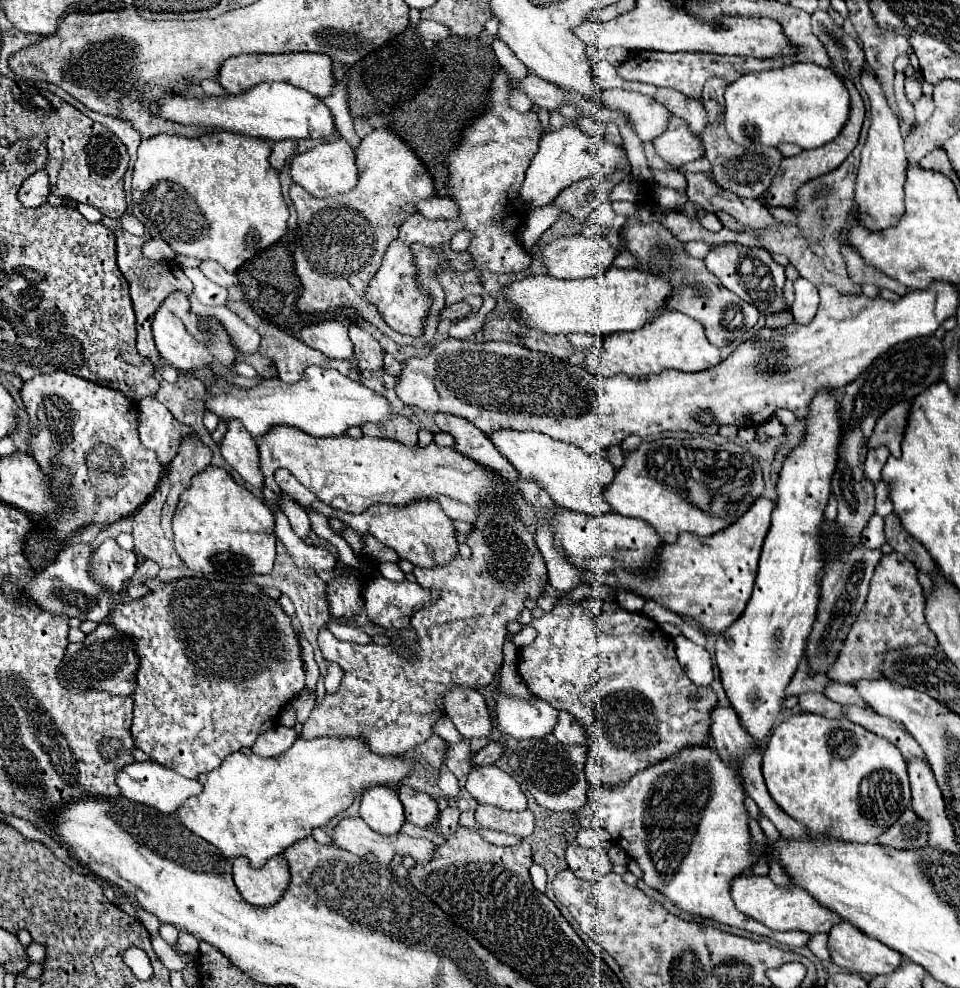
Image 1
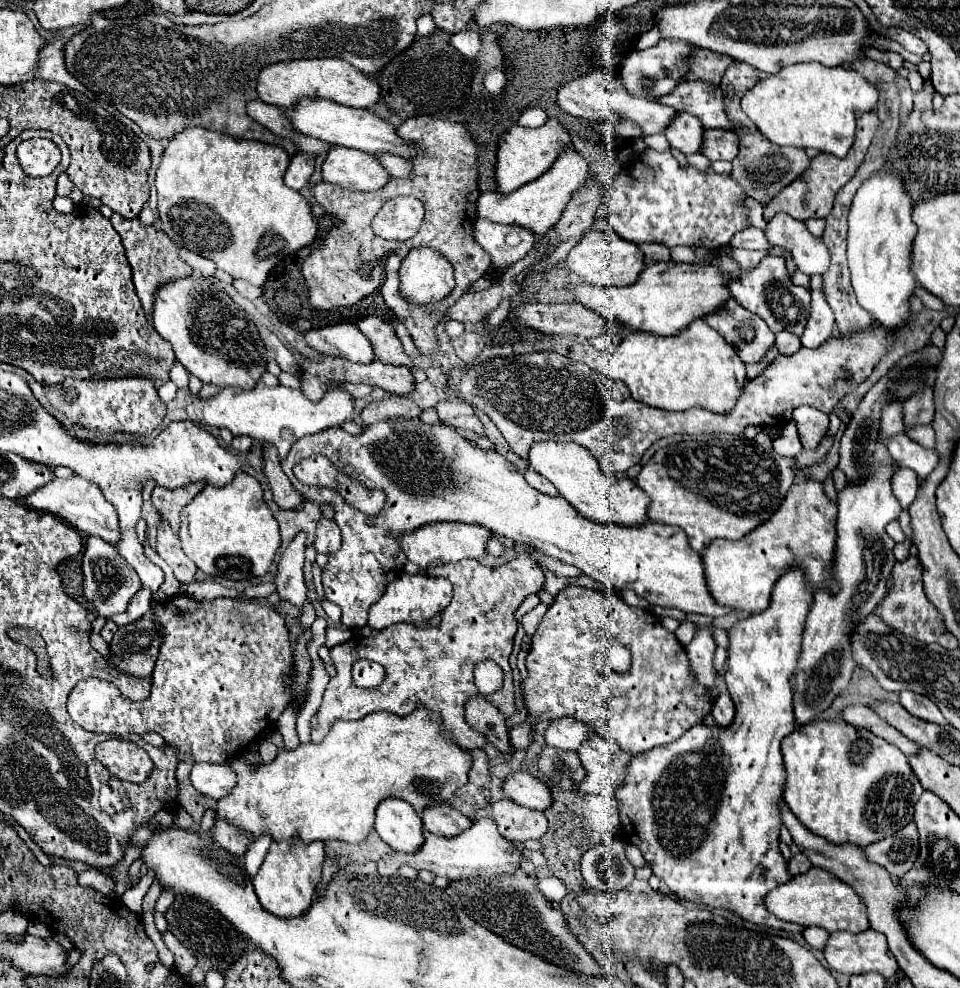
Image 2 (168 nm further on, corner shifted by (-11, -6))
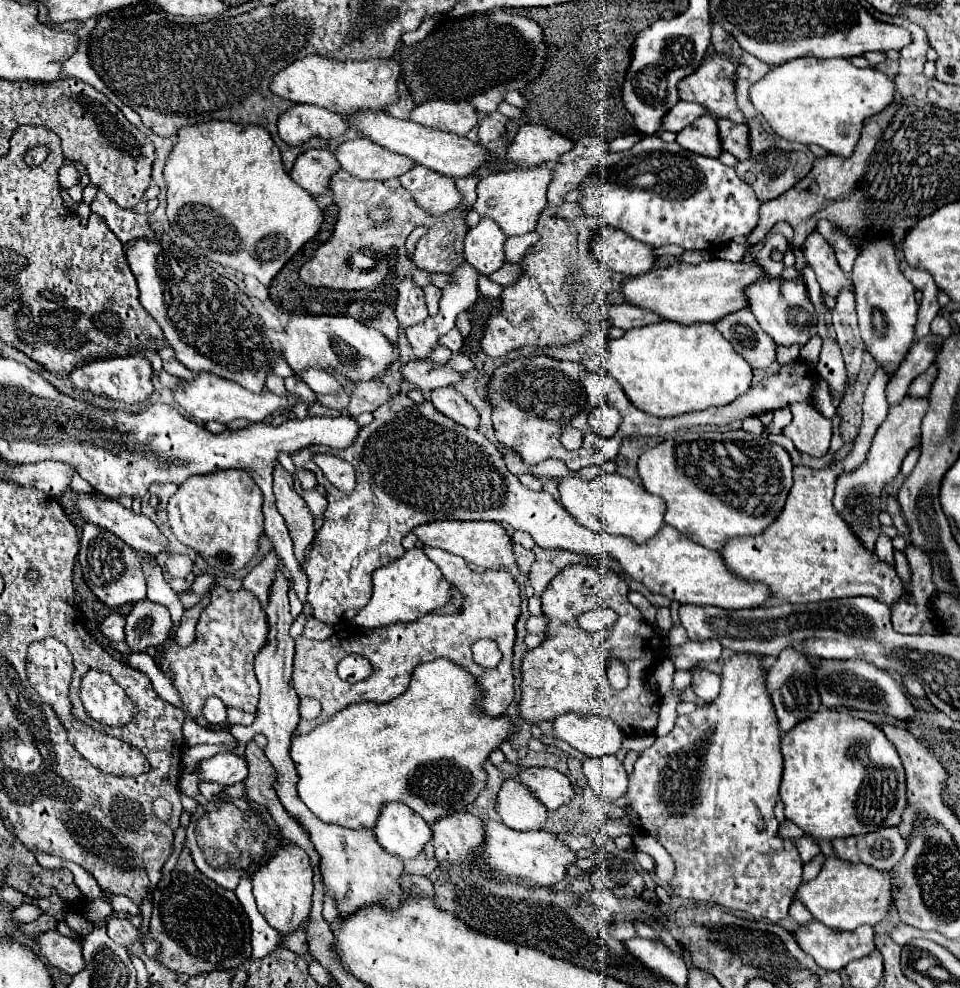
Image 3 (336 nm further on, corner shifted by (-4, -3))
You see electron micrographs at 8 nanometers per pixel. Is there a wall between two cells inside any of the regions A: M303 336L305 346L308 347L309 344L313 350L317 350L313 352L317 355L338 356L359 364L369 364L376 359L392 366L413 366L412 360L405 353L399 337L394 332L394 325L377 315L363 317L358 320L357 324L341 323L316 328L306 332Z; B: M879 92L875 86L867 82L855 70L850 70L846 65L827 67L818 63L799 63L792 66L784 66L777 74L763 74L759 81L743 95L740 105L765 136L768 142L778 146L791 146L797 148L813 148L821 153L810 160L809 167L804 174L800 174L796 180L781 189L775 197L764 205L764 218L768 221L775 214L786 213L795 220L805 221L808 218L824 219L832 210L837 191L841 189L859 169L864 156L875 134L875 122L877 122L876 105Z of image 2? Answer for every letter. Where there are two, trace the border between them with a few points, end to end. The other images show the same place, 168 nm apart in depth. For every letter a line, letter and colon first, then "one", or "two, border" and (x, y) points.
A: two, border (356, 324), (358, 329), (368, 339), (375, 358)
B: two, border (874, 110), (870, 109), (857, 118), (855, 137), (846, 154), (821, 153)

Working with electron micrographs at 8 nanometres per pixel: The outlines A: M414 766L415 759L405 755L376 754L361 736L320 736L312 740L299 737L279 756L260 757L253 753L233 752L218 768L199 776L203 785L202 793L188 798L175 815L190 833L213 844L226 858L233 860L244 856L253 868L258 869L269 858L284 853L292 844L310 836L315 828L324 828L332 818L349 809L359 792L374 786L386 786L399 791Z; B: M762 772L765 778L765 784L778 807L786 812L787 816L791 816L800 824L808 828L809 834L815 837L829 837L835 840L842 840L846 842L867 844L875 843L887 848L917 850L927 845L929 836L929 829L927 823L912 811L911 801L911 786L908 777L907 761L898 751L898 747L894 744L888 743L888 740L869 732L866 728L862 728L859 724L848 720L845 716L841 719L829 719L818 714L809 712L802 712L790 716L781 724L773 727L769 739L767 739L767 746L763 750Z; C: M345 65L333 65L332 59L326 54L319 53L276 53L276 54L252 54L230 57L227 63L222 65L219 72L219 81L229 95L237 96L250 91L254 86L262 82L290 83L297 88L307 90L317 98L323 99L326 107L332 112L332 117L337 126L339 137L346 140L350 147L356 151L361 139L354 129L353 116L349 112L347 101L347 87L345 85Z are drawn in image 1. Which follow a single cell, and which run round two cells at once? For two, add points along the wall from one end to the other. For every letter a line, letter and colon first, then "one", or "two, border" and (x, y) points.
A: one
B: two, border (910, 807), (892, 824), (875, 842)
C: two, border (334, 66), (332, 70), (336, 83), (333, 91), (322, 98)

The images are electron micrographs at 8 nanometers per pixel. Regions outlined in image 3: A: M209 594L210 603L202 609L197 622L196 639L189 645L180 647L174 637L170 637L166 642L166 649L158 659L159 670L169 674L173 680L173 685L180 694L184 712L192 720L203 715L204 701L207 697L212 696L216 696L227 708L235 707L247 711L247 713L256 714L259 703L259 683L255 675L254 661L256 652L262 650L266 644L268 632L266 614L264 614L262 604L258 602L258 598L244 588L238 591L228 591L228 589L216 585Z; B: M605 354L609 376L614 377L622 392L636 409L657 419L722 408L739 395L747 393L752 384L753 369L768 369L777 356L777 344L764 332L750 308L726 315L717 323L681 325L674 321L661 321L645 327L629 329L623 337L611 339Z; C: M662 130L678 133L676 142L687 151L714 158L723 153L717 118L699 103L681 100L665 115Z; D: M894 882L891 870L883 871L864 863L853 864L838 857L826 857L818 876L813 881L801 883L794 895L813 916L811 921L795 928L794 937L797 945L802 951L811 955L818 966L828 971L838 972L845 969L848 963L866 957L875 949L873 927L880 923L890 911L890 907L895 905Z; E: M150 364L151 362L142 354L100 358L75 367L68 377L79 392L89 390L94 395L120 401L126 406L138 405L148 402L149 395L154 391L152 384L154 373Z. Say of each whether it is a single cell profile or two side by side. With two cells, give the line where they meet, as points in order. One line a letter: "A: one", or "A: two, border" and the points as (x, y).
A: one
B: two, border (715, 324), (715, 328), (753, 368)
C: two, border (710, 115), (707, 114), (699, 117), (677, 132)
D: two, border (813, 918), (817, 918), (833, 929), (852, 930), (862, 924), (869, 924), (872, 928)
E: one

